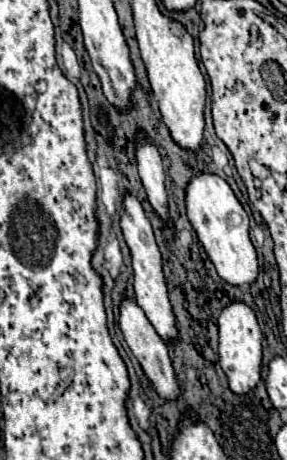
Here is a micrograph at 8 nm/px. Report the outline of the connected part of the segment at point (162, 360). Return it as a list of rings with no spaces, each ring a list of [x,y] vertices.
[[[123,296],[121,304],[119,304],[119,328],[123,332],[123,338],[125,338],[127,346],[131,348],[133,356],[139,360],[143,372],[151,380],[151,384],[157,390],[157,394],[161,398],[177,398],[179,396],[179,386],[177,386],[177,378],[175,378],[171,360],[167,356],[167,346],[161,340],[161,336],[155,332],[155,328],[151,326],[151,322],[147,320],[145,312],[139,308],[139,304],[135,302],[135,298]]]

